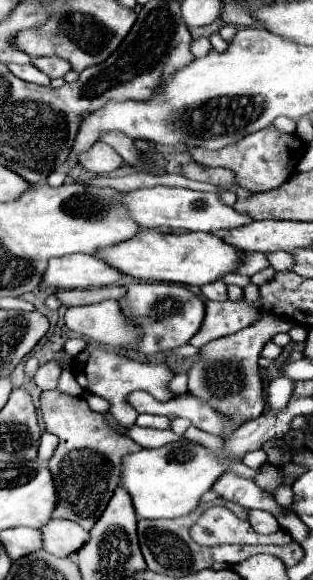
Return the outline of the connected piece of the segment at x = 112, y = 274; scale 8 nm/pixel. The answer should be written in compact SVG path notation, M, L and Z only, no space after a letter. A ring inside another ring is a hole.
M64 255L52 259L46 273L42 287L54 289L76 289L76 287L104 287L116 285L124 273L108 265L106 261L98 259L96 255Z

